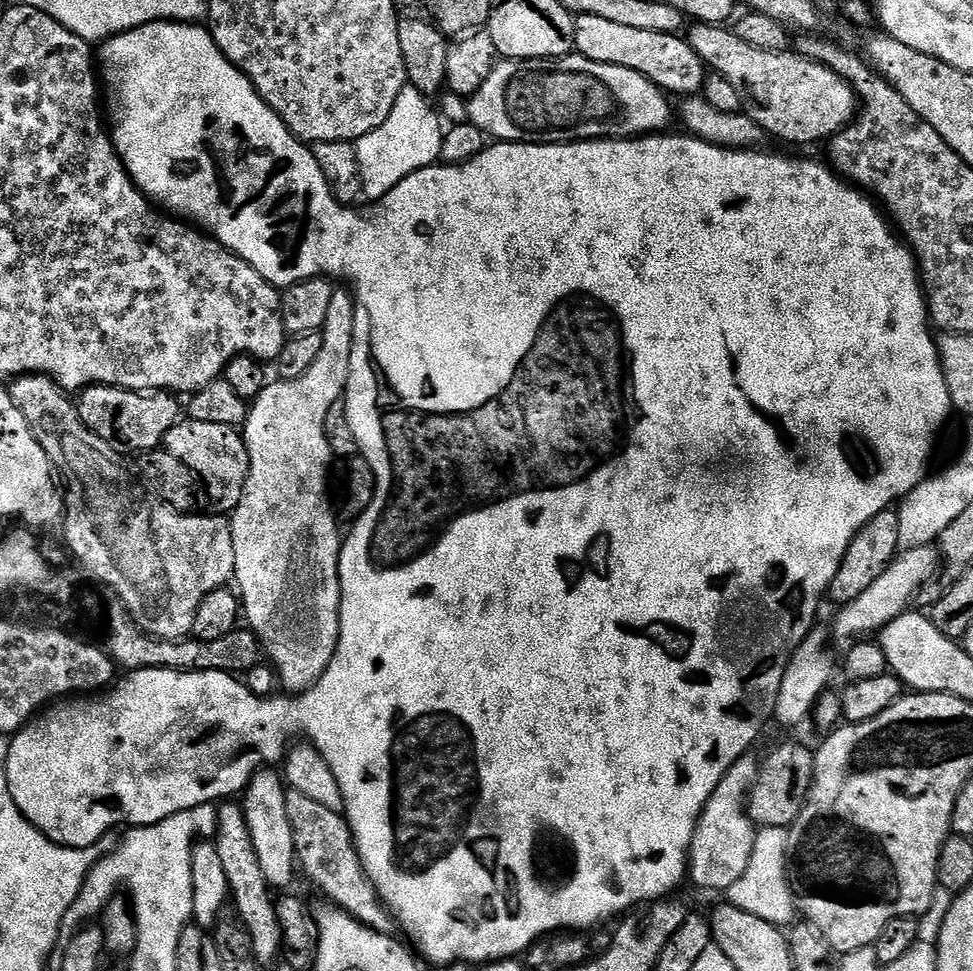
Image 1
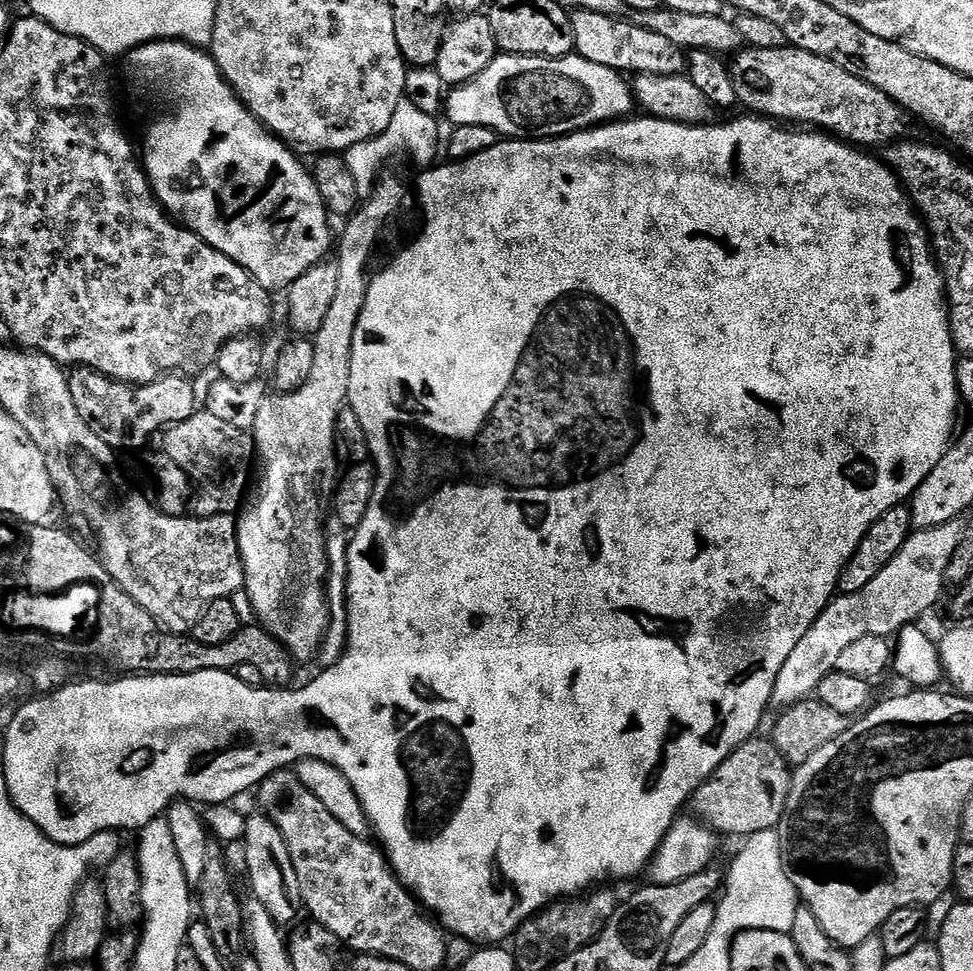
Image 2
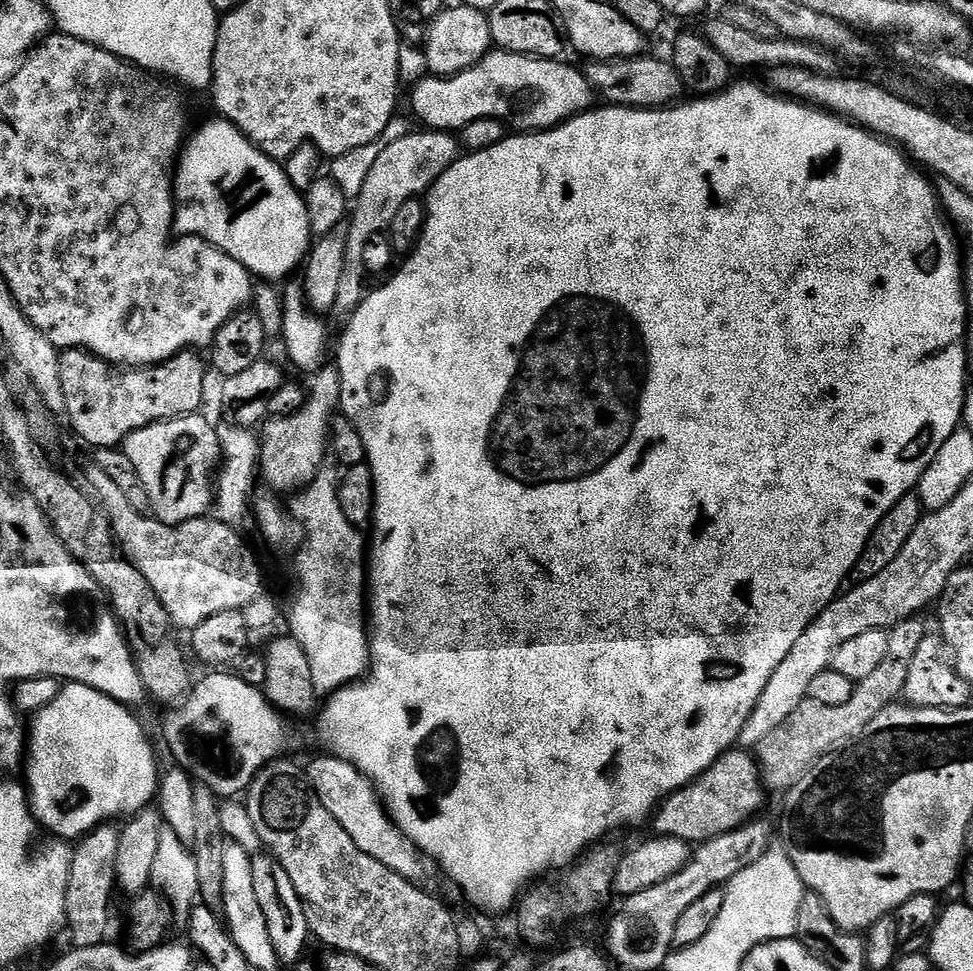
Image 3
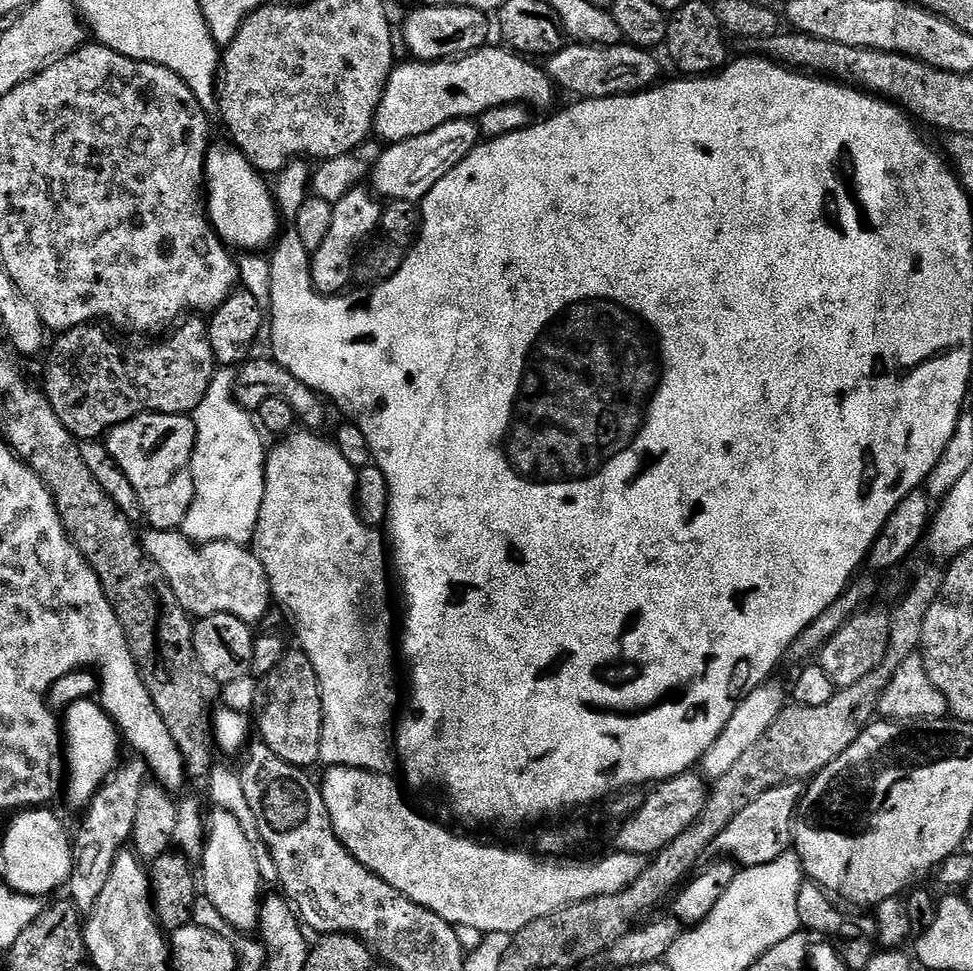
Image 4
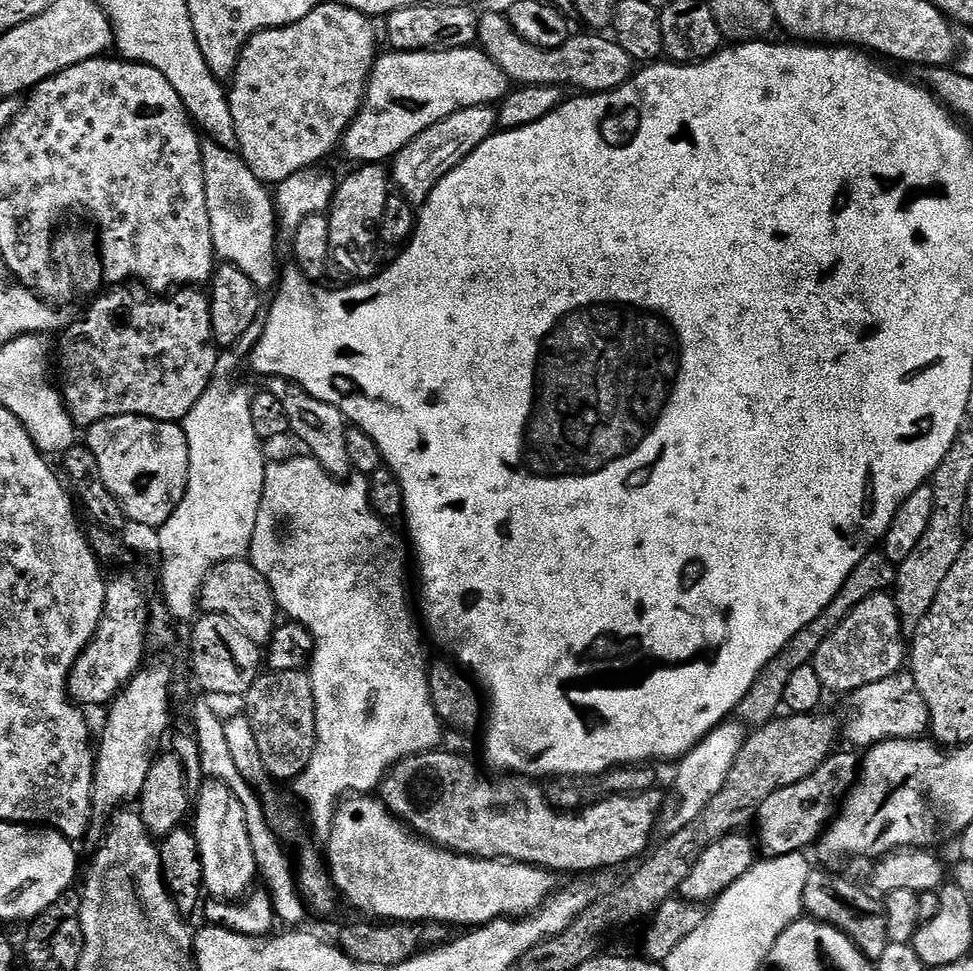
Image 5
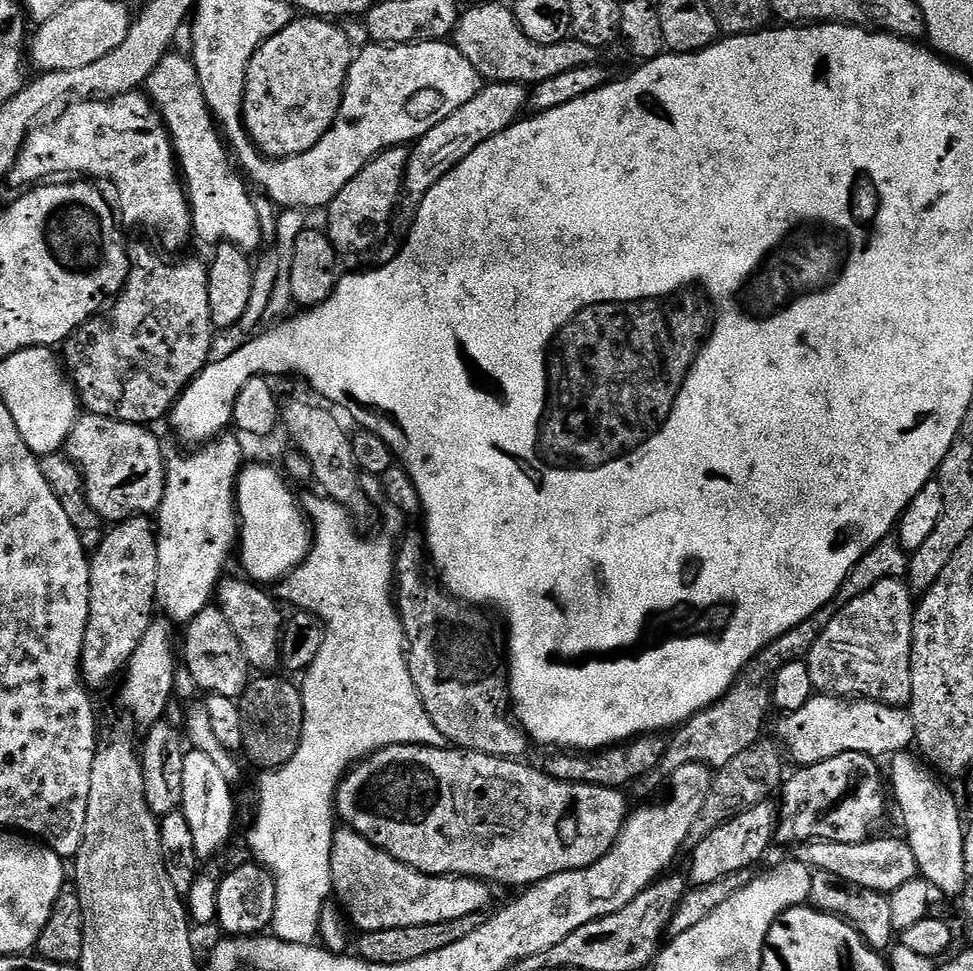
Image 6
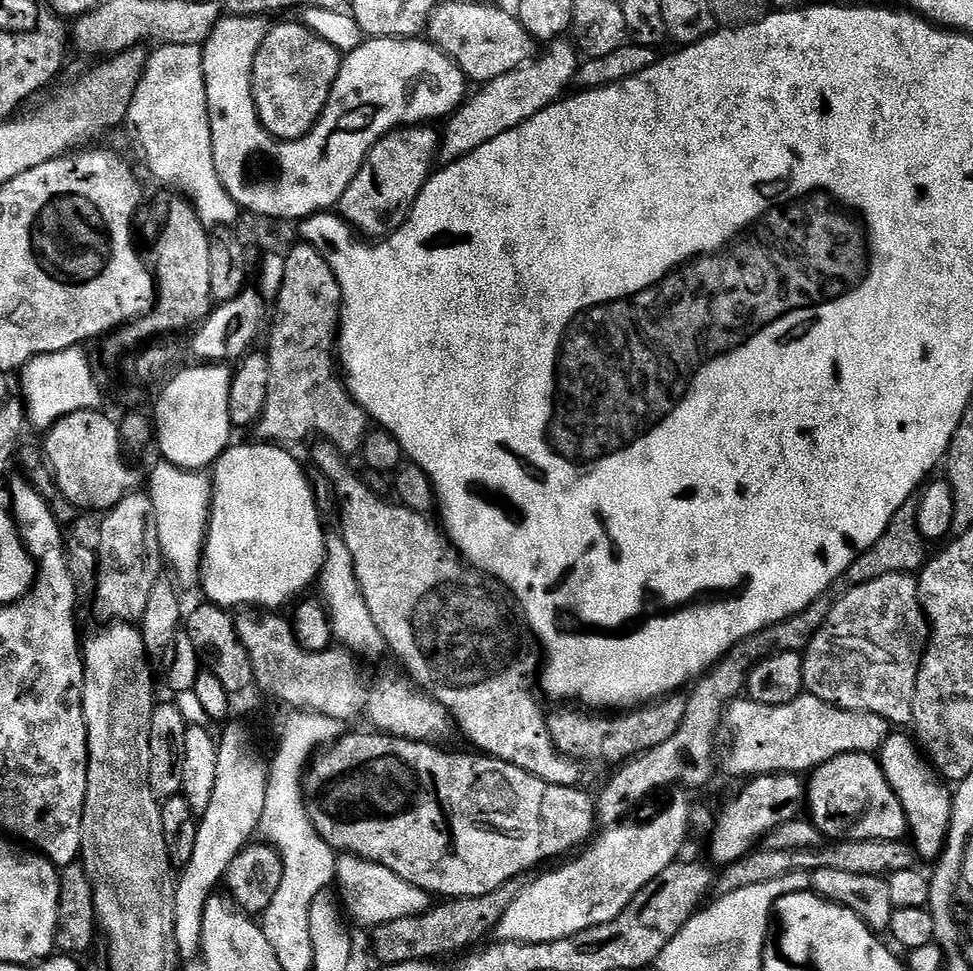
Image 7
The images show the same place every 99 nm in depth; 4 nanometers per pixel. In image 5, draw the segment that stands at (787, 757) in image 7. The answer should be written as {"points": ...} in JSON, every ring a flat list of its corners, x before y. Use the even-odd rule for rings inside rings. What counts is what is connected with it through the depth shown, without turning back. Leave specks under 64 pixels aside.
{"points":[[901,670,895,676,882,678,882,682,870,682,870,686,862,686,847,697,848,704,852,707,852,713,848,716,844,728,842,724,842,736,849,740,851,747,856,750,867,750,874,744,881,744,883,740,911,740,920,738,929,731,928,706,924,701,924,695,916,689,916,683,911,671]]}

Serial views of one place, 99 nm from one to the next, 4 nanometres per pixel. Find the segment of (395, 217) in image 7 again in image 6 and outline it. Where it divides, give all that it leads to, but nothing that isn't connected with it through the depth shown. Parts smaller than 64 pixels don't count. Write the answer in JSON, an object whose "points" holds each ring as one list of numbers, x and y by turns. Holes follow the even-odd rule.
{"points":[[379,159,368,160,346,186,329,204,328,225,326,231,336,251,336,259,348,270,368,270,377,263,384,252,384,243,388,240,388,231,392,228,392,215,396,212,396,203,402,197,403,175,380,176]]}

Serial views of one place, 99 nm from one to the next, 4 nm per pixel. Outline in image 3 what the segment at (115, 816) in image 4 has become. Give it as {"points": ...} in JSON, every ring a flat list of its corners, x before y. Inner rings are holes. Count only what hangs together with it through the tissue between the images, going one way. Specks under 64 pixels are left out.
{"points":[[101,826,88,833,72,848,72,861,70,862,70,878,66,886,66,910,64,918,66,929,72,935,72,944,75,947,98,946,109,939,108,923,112,920,112,912,108,907,112,904,112,892,117,891,116,886,116,859,118,858,119,831,112,826]]}

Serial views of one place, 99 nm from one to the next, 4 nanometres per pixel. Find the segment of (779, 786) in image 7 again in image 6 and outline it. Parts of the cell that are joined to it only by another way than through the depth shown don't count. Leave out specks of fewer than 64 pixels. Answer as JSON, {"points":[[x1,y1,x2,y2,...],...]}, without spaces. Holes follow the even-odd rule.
{"points":[[772,802,750,806,750,810,742,810,742,814,730,818,730,822,722,822,718,830,710,830,710,834,691,849,692,861,686,871,687,879,693,885,705,884,718,882,718,878,726,878,726,874,734,874,743,868,755,869,756,863,767,854,768,847,774,844,777,823,778,808]]}

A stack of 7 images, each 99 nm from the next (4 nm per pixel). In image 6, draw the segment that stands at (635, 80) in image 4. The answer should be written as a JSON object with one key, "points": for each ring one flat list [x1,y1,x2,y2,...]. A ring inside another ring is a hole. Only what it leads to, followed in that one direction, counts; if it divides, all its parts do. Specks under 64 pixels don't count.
{"points":[[482,2,473,8,465,7,456,23,454,33,456,49,478,70,481,78,498,84,523,84,535,86,546,82,546,78,554,78,566,70,574,70,578,66,597,63,597,49,591,48,575,38,558,42,554,46,542,46,526,34,516,21,516,13,504,4,488,4]]}

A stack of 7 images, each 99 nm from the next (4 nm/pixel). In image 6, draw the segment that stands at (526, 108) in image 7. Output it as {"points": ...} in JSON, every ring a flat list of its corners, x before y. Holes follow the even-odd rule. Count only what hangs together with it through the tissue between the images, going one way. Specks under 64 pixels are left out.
{"points":[[485,83,480,92,474,94,474,98,470,98,470,102,466,102,466,106,458,106,458,110,454,110,454,114,450,114,450,118,442,118,442,122,438,122,438,126,431,128,427,134,411,145,412,153,408,156,408,165,402,169,403,191,407,195,409,192,410,195,416,196,415,198,423,198,443,176,450,174,450,170,454,170,454,166,458,166,458,162,462,162,462,158,466,158,466,154,478,150,478,146,482,146,482,142,502,134,502,130,506,130,521,119,523,112,520,111,525,111,528,94,529,89,523,84]]}

